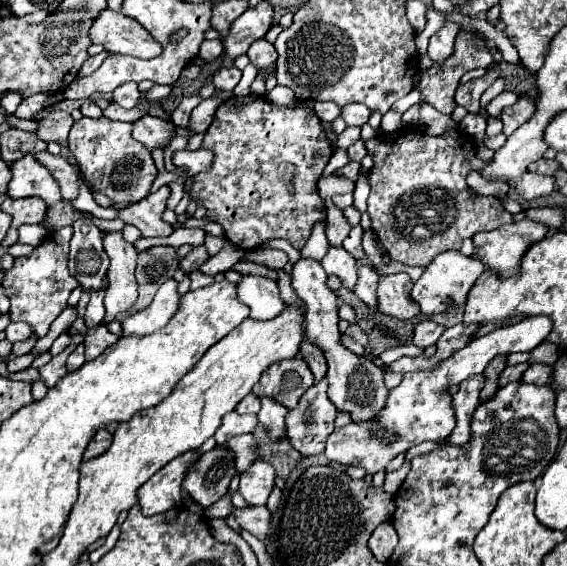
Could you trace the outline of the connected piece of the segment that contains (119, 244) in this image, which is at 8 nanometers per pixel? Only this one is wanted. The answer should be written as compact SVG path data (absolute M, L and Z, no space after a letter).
M107 233L103 239L105 253L111 259L111 267L107 271L109 287L105 291L105 317L101 323L111 323L117 315L129 311L137 303L137 281L135 281L135 263L137 251L131 243L123 241L121 233Z

